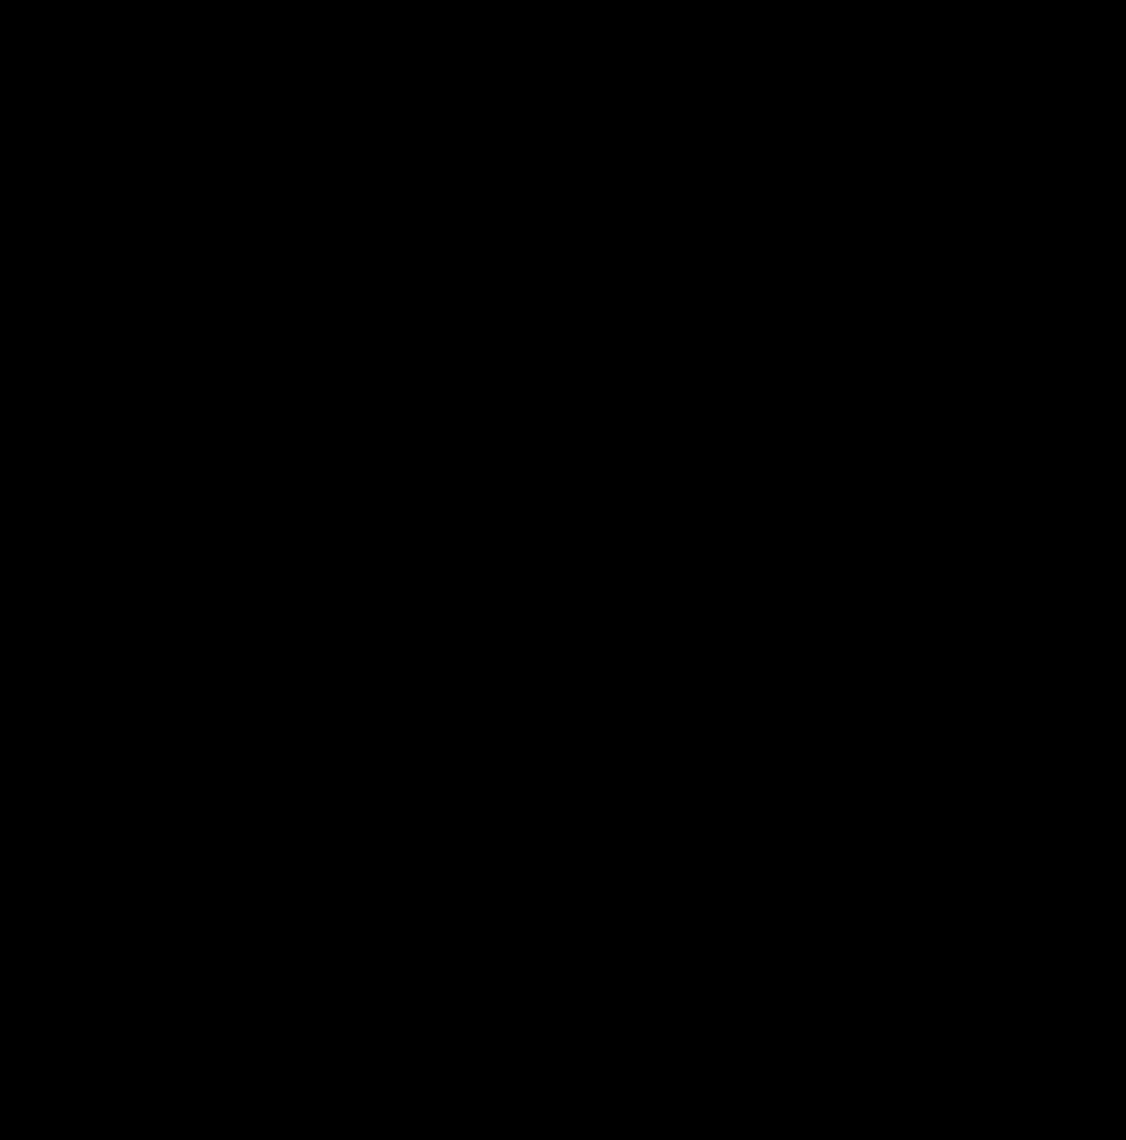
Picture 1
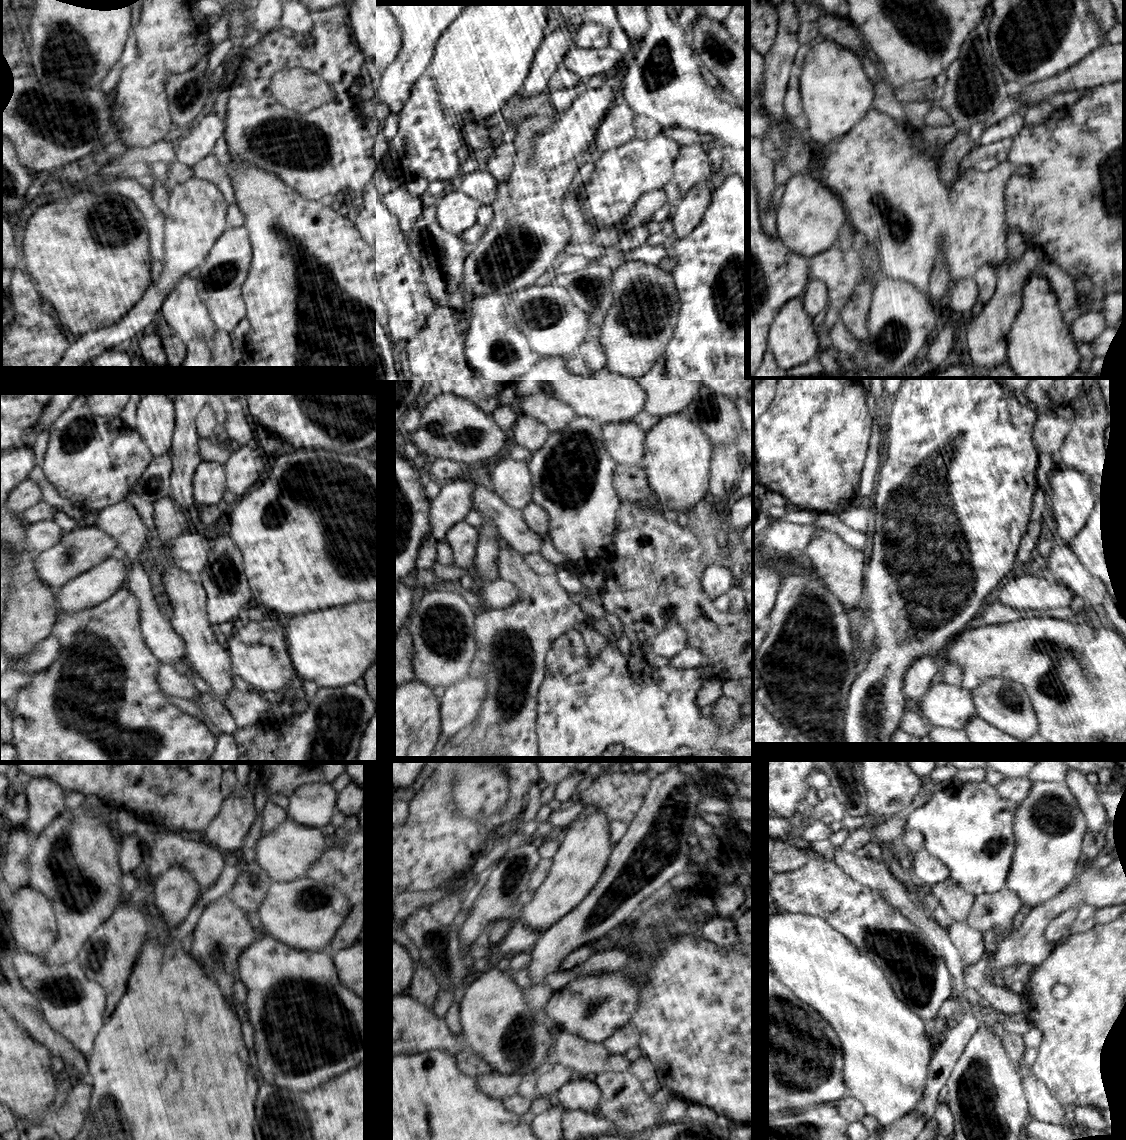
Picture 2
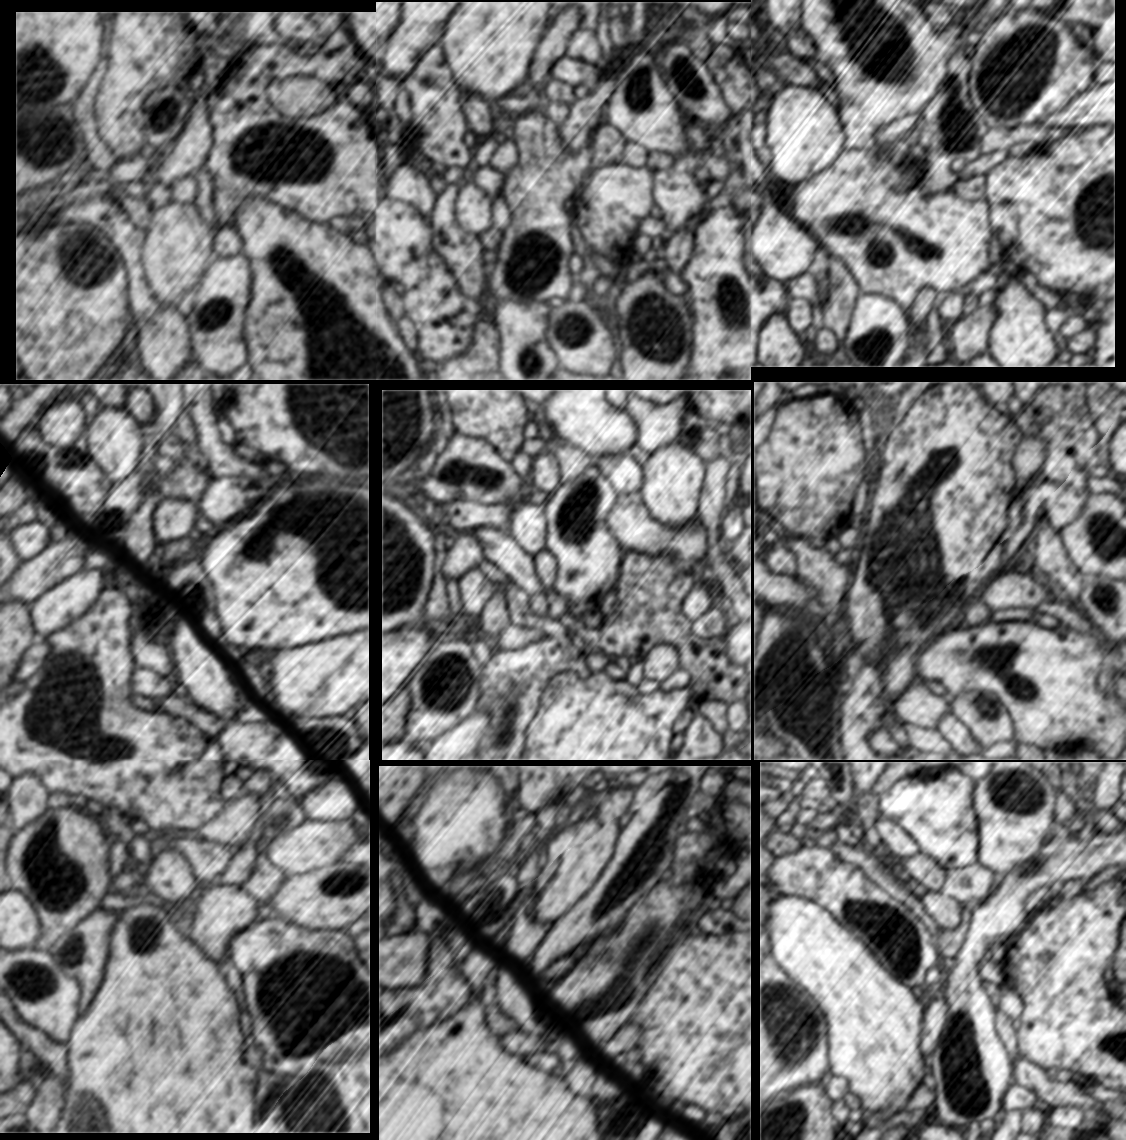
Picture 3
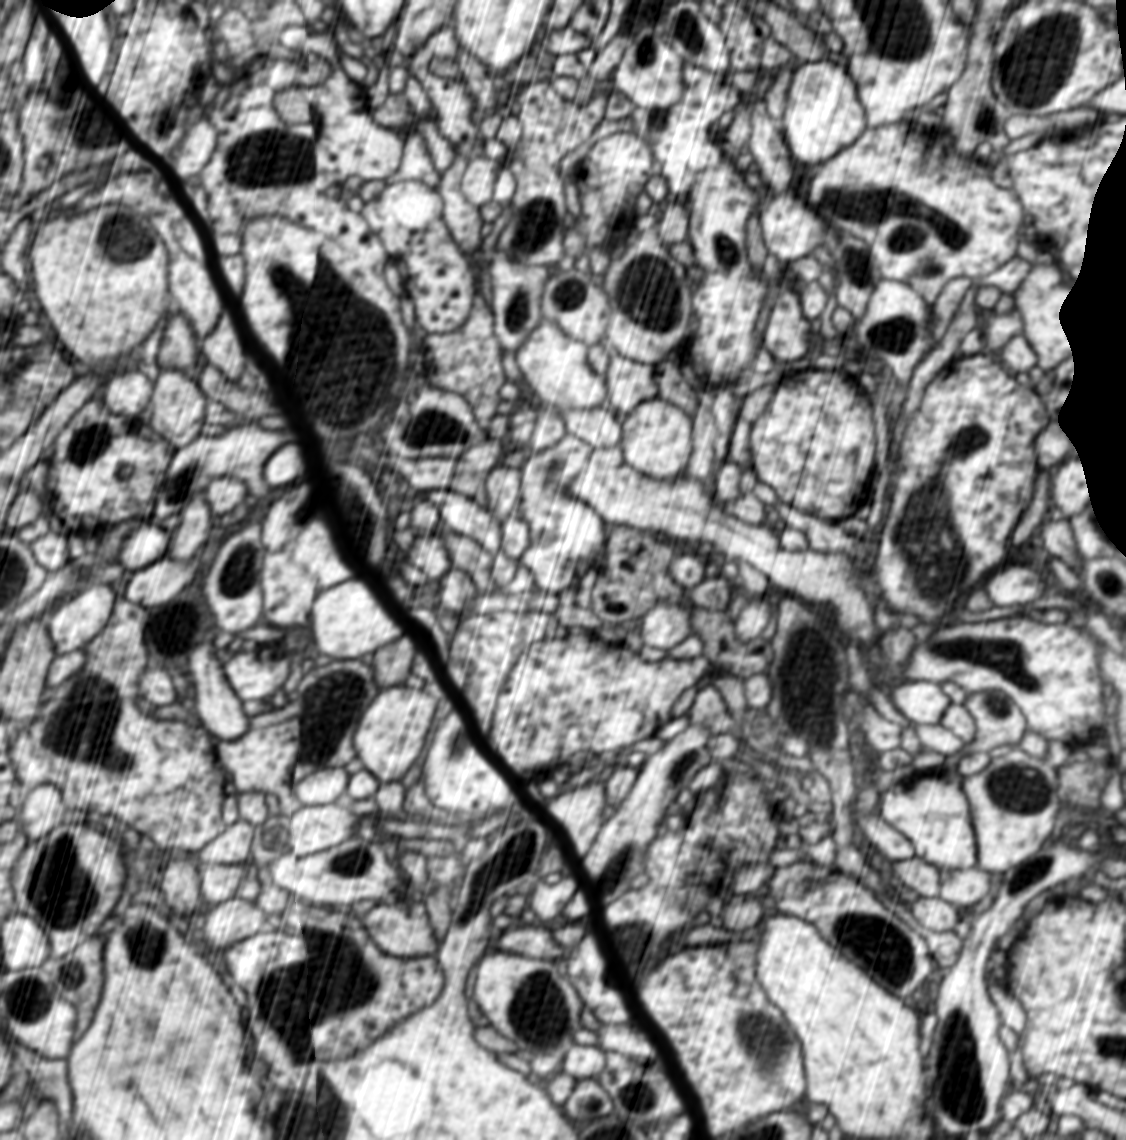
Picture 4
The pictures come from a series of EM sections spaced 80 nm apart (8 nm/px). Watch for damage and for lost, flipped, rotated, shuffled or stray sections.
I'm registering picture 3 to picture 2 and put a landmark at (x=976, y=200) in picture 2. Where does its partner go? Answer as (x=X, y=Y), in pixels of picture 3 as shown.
(x=955, y=226)

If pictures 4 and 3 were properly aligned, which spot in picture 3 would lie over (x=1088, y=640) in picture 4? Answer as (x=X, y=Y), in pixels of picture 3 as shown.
(x=1078, y=645)

